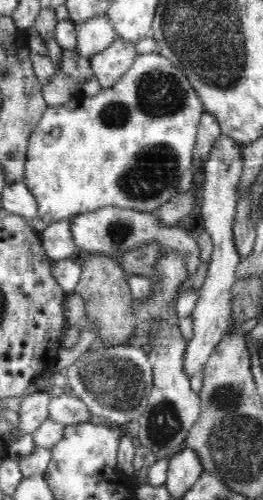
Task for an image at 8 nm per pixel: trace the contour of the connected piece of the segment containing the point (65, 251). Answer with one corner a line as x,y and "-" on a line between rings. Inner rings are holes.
71,218
62,219
46,225
39,234
44,253
54,262
68,260
76,252
70,230

